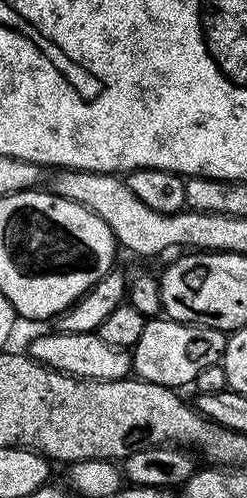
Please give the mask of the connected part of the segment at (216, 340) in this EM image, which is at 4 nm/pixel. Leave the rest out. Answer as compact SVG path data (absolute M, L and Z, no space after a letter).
M166 317L148 318L141 341L131 351L131 366L138 378L153 385L165 385L172 389L194 384L201 369L216 366L227 348L228 336L212 327L199 327L195 323L178 323Z

